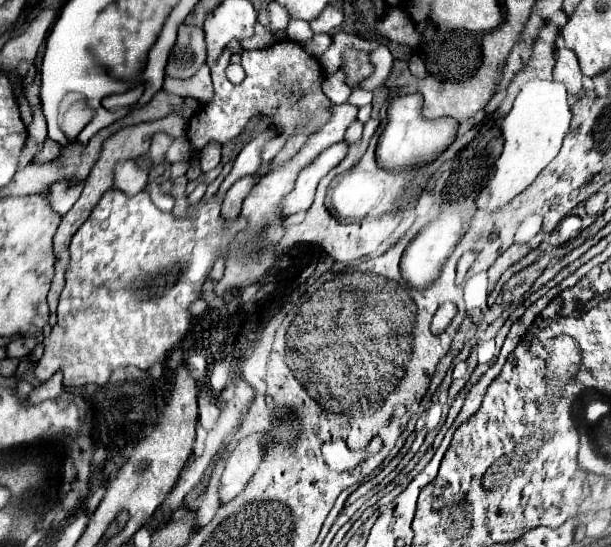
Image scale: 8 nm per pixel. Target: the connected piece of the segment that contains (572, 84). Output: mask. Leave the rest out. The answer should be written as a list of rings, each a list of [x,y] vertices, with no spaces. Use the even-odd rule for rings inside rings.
[[[567,47],[557,49],[557,61],[553,67],[553,77],[563,81],[567,91],[573,95],[577,95],[583,89],[583,73],[581,73],[577,57],[571,49],[567,49]]]

